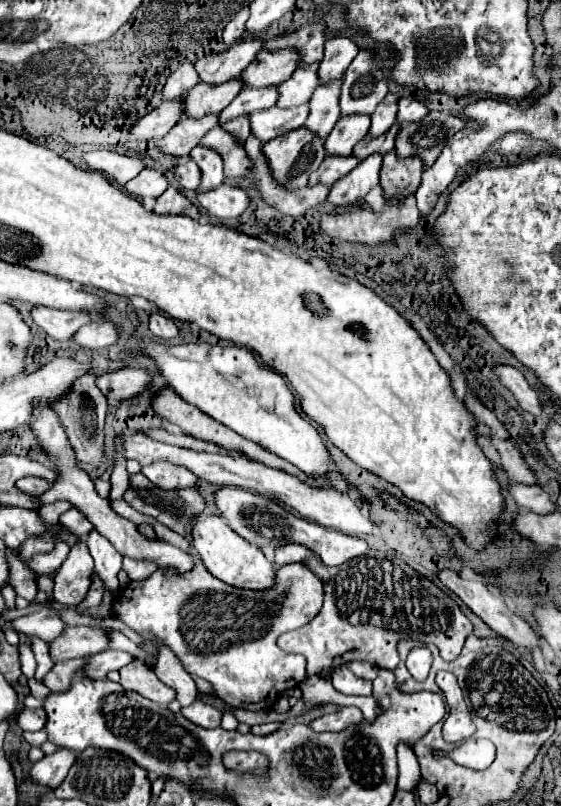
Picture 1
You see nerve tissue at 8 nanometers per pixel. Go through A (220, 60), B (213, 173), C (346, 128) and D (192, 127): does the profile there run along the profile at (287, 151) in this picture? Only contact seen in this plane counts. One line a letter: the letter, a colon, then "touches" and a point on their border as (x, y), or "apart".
A: apart
B: apart
C: touches (324, 147)
D: apart

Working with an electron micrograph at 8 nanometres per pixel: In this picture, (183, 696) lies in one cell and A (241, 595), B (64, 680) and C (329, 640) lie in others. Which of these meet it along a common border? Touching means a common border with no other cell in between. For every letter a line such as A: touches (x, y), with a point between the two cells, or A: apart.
A: touches (177, 658)
B: apart
C: apart

